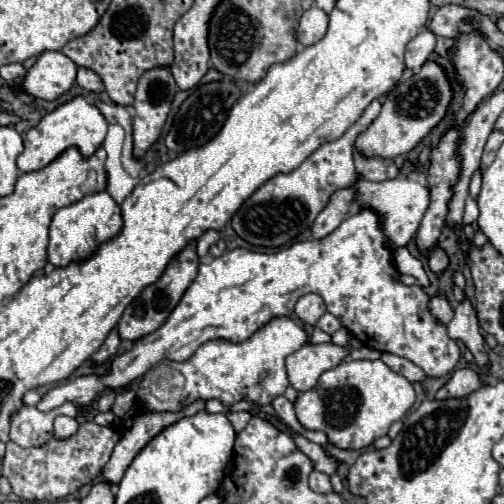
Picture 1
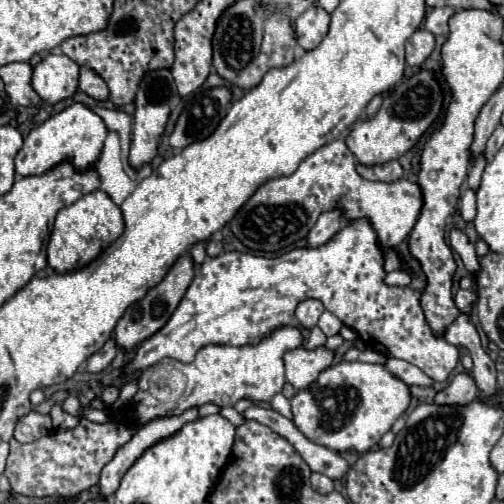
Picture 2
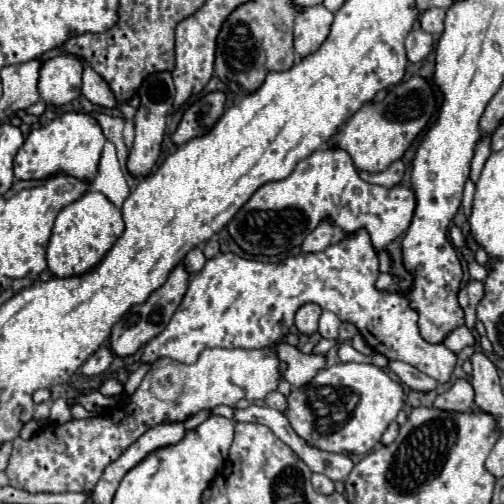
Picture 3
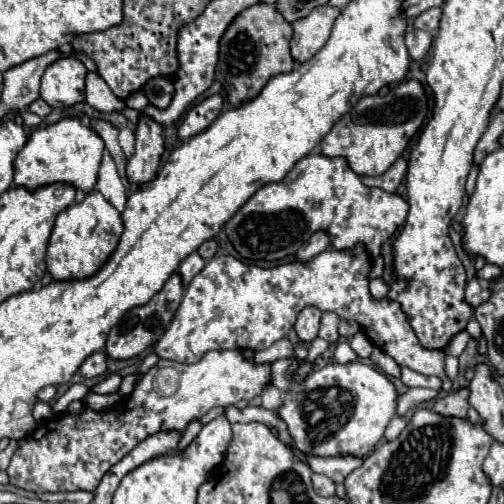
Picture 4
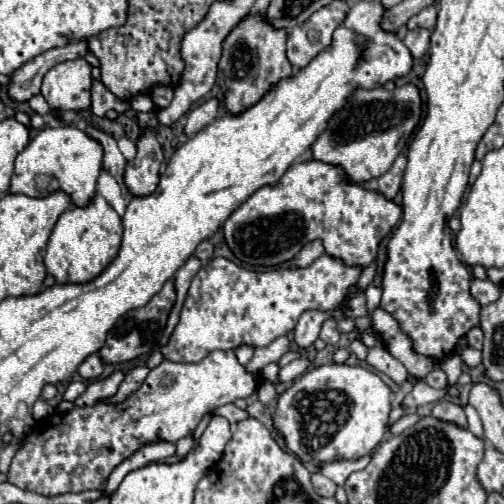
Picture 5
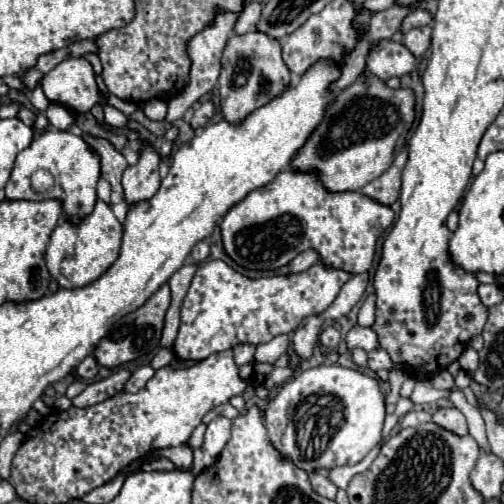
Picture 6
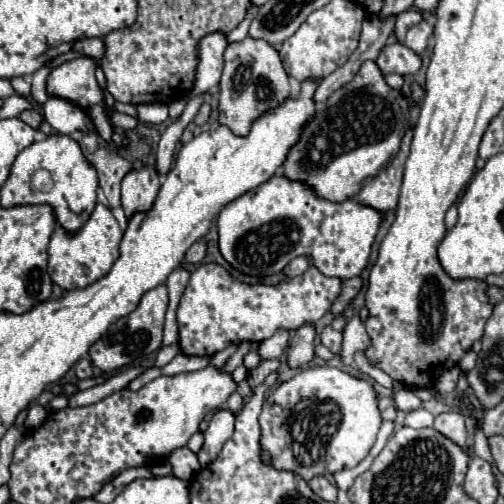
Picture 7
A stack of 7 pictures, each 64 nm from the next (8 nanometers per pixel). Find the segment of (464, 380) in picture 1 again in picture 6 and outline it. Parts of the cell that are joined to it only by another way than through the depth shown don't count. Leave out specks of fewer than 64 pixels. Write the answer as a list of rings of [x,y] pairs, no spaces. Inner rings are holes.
[[[448,406],[448,408],[438,408],[432,416],[432,420],[436,424],[440,424],[442,428],[448,428],[452,432],[456,432],[458,436],[466,436],[468,434],[468,426],[466,426],[466,418],[464,414],[454,408],[454,406]]]

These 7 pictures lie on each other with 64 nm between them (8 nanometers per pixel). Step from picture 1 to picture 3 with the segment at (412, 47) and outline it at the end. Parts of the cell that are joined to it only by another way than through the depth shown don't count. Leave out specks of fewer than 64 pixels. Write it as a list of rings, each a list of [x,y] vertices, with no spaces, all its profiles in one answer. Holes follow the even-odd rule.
[[[414,28],[408,36],[406,36],[406,54],[410,62],[422,62],[434,48],[434,36],[424,32],[422,28]]]

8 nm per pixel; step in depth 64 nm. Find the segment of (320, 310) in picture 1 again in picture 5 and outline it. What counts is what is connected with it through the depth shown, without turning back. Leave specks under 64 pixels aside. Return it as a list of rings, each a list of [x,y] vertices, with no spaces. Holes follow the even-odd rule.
[[[306,310],[296,328],[294,328],[294,340],[300,348],[308,348],[314,344],[314,340],[318,338],[318,332],[320,332],[320,326],[326,318],[330,316],[340,316],[340,312],[320,312],[320,310]]]

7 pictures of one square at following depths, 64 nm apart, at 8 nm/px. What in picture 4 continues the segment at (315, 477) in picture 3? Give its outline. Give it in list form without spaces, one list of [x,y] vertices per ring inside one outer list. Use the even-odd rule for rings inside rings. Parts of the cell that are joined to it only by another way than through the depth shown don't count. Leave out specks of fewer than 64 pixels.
[[[312,474],[312,484],[320,496],[332,496],[334,494],[334,482],[324,474]]]

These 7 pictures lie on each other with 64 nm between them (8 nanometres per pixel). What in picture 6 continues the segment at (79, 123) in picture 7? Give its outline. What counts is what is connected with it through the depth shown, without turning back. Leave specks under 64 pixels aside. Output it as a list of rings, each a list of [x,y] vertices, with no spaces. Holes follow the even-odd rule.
[[[50,104],[48,110],[46,110],[46,118],[50,120],[50,124],[54,128],[60,128],[60,130],[66,130],[68,126],[74,124],[74,116],[68,108],[60,106],[60,104]]]

